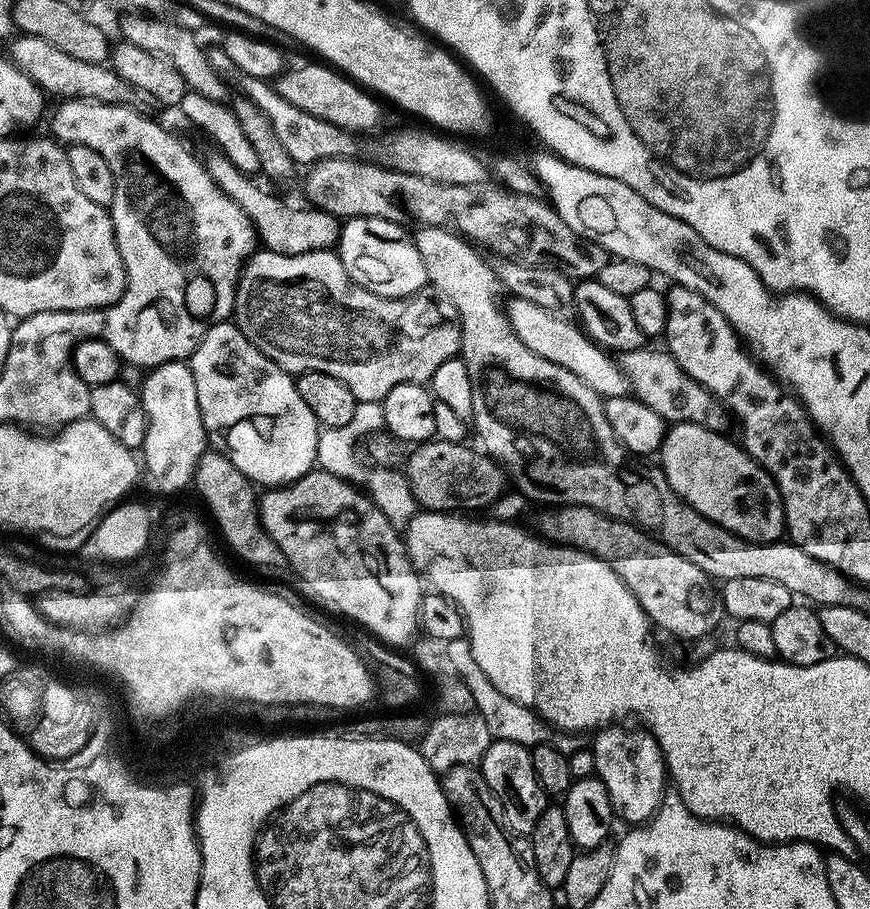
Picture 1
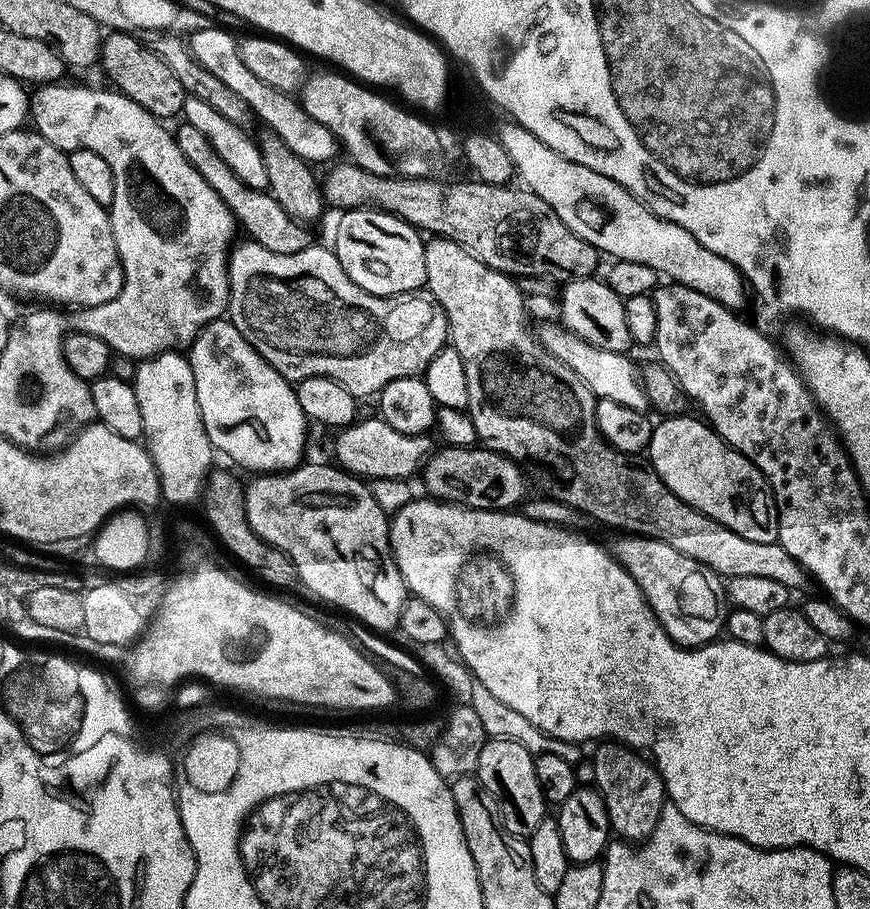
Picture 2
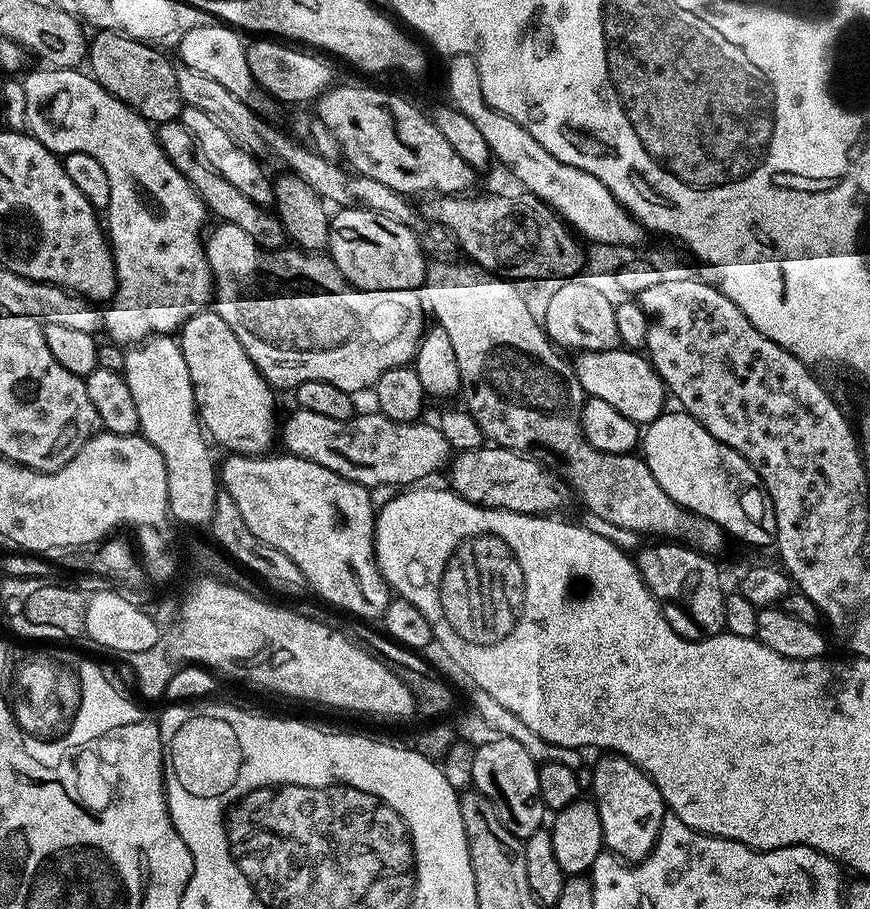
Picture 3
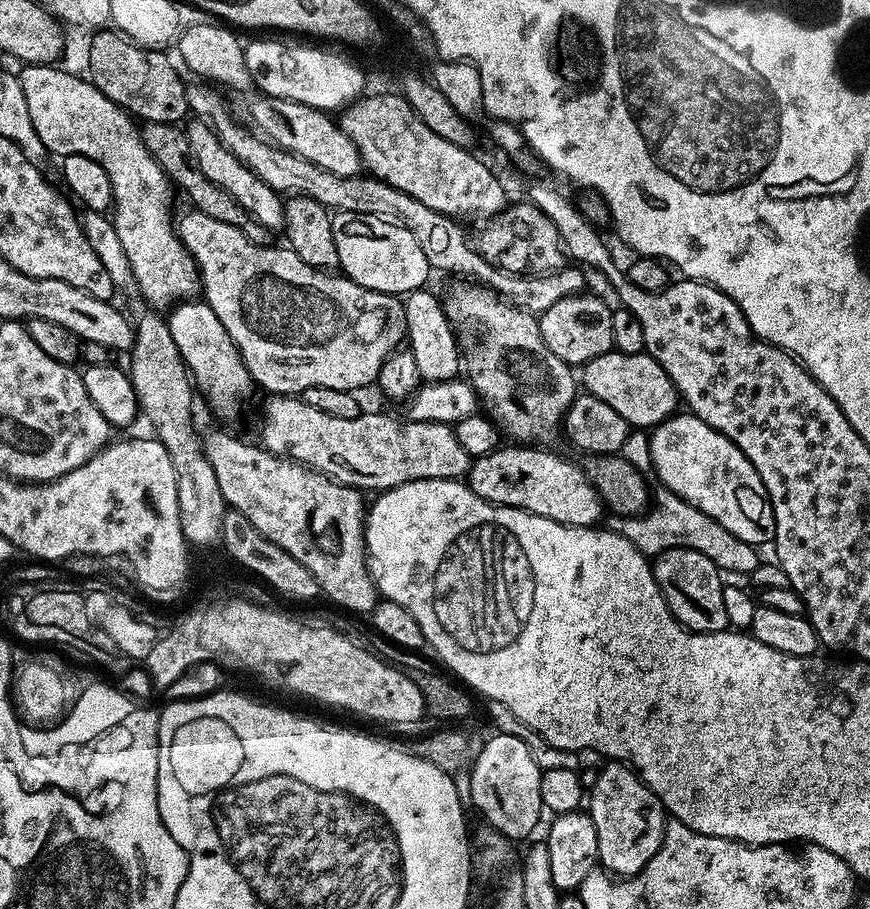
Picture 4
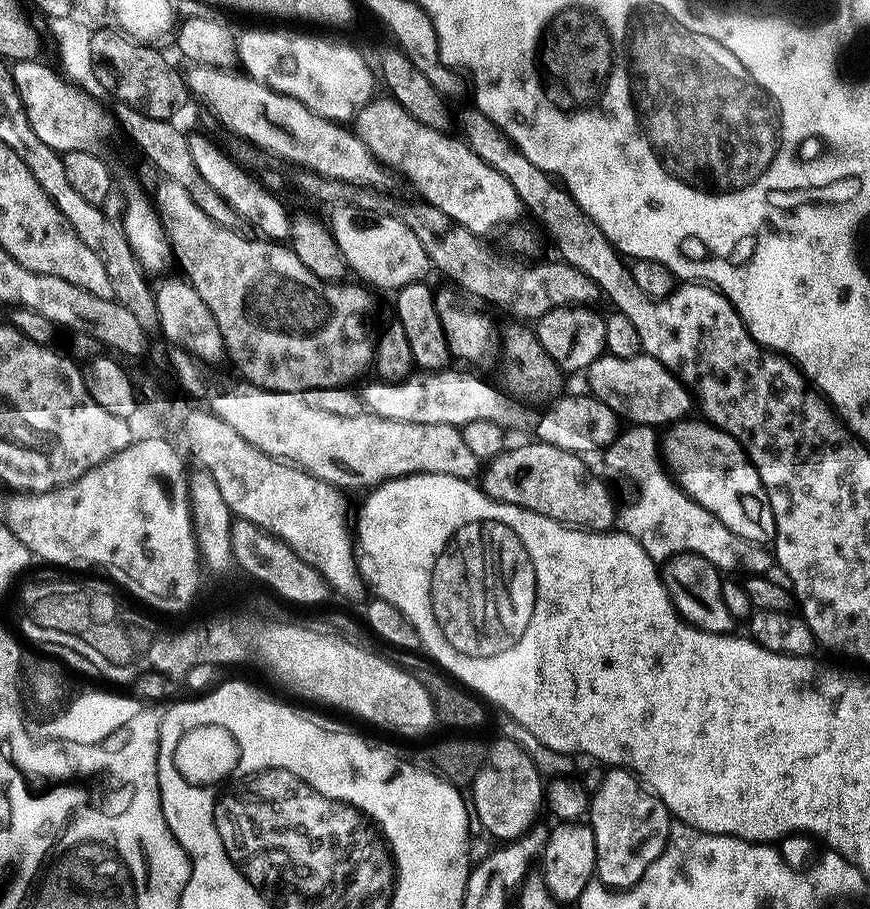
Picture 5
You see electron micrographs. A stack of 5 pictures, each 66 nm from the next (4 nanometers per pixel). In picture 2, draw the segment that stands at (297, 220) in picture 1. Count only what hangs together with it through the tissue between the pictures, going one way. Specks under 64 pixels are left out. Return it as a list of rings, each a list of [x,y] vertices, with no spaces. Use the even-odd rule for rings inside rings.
[[[183,122],[177,124],[177,128],[174,128],[174,137],[178,150],[182,152],[186,162],[190,162],[190,166],[210,184],[210,190],[214,190],[214,194],[218,194],[218,198],[228,207],[230,214],[236,219],[237,225],[242,232],[248,235],[245,237],[251,243],[262,246],[266,250],[274,250],[274,254],[298,254],[298,250],[306,250],[310,247],[313,240],[308,232],[311,231],[305,225],[291,220],[286,214],[286,210],[282,210],[282,206],[278,206],[278,202],[274,202],[274,198],[266,190],[259,192],[246,186],[226,166],[226,162],[222,162],[222,158],[218,158],[214,146],[210,146],[210,142],[206,142],[206,137],[195,126]]]

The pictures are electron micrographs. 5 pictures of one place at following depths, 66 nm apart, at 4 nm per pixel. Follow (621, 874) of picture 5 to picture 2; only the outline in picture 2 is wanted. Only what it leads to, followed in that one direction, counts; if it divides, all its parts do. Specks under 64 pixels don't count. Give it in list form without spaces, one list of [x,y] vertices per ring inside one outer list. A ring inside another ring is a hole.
[[[604,742],[597,748],[600,749],[596,756],[591,757],[596,775],[594,787],[606,802],[606,814],[612,832],[620,835],[617,837],[624,842],[647,840],[654,826],[658,826],[660,812],[666,803],[664,780],[657,772],[655,763],[639,751],[629,748],[627,744]]]

